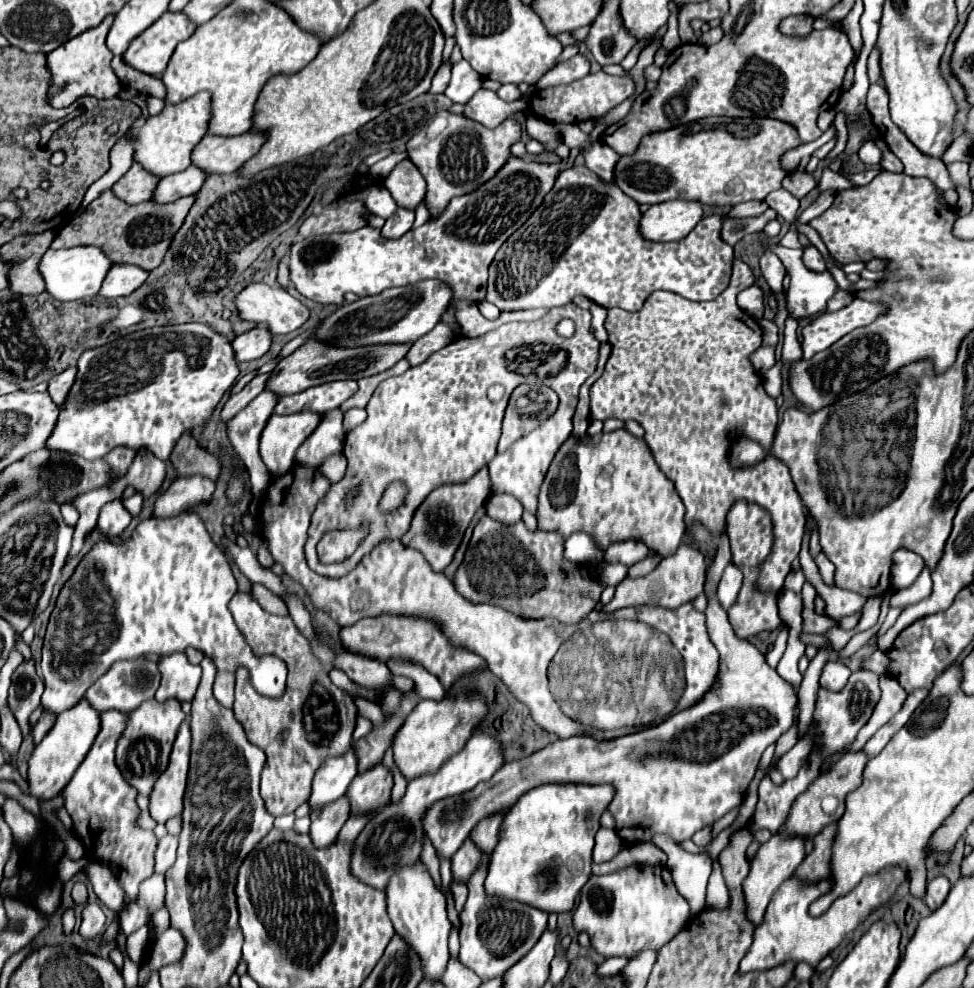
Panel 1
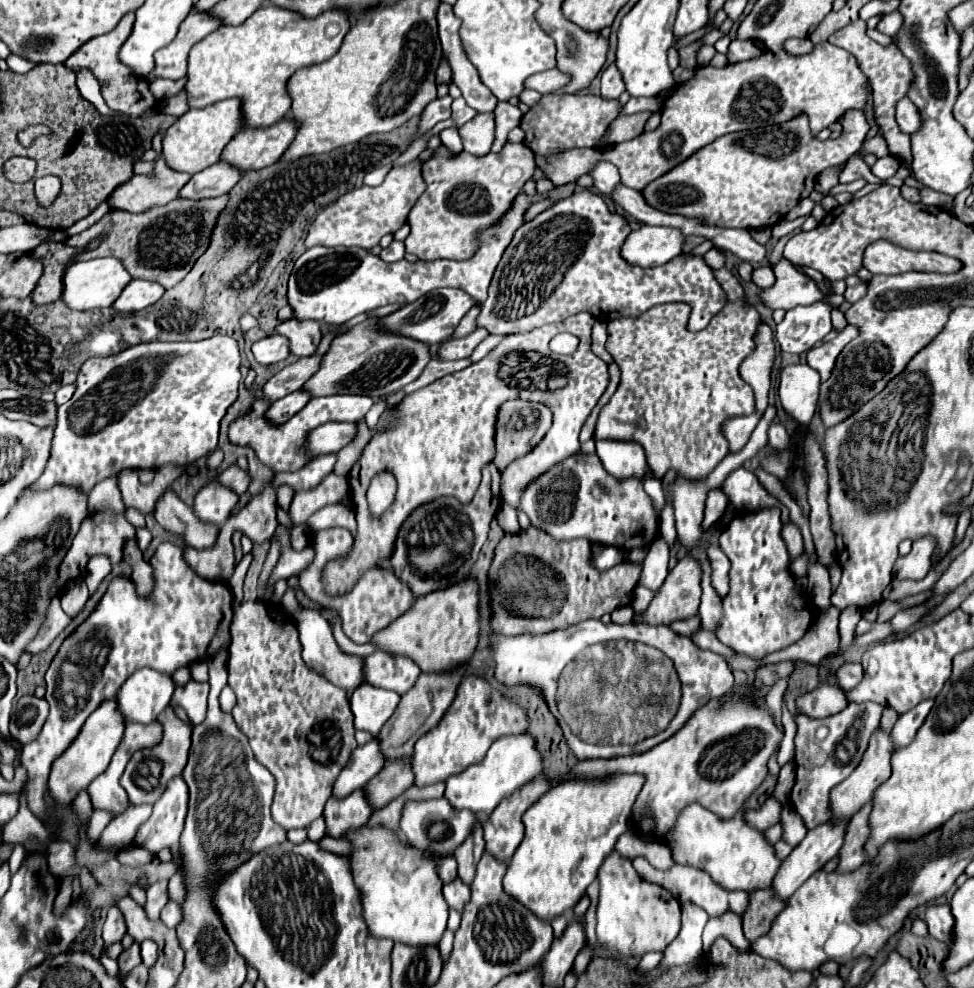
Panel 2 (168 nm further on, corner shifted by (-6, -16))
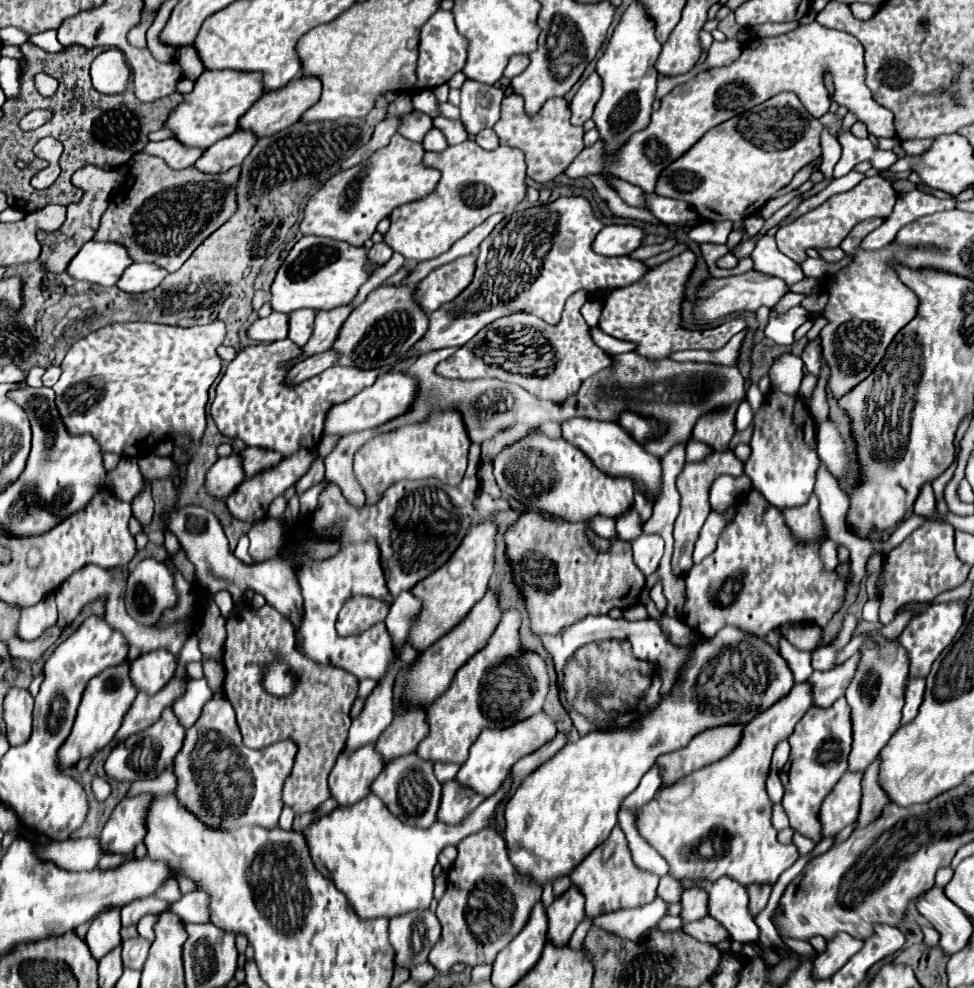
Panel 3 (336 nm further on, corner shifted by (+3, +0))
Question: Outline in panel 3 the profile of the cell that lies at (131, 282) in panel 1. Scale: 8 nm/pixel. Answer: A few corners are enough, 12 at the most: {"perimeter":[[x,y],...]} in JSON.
{"perimeter":[[134,262],[116,286],[128,294],[154,290],[168,272]]}

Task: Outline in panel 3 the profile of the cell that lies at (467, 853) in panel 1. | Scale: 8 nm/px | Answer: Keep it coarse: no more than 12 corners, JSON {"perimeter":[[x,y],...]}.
{"perimeter":[[442,784],[436,818],[460,824],[480,802],[482,794],[460,786]]}

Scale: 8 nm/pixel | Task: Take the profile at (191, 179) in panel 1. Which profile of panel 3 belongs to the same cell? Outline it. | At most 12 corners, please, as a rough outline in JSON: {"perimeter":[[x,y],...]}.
{"perimeter":[[238,128],[212,144],[196,162],[202,172],[240,166],[256,142]]}

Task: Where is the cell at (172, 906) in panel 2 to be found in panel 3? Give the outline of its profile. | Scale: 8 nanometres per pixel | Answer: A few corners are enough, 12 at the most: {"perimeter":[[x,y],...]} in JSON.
{"perimeter":[[190,892],[172,904],[188,924],[210,922],[206,892]]}

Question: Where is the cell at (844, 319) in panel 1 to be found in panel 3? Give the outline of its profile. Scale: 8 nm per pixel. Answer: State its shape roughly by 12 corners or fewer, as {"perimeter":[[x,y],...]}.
{"perimeter":[[820,340],[808,342],[802,360],[806,370],[818,376]]}

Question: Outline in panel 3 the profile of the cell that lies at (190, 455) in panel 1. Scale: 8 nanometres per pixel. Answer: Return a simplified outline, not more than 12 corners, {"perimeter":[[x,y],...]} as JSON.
{"perimeter":[[244,448],[246,478],[276,466],[284,456],[266,448]]}

